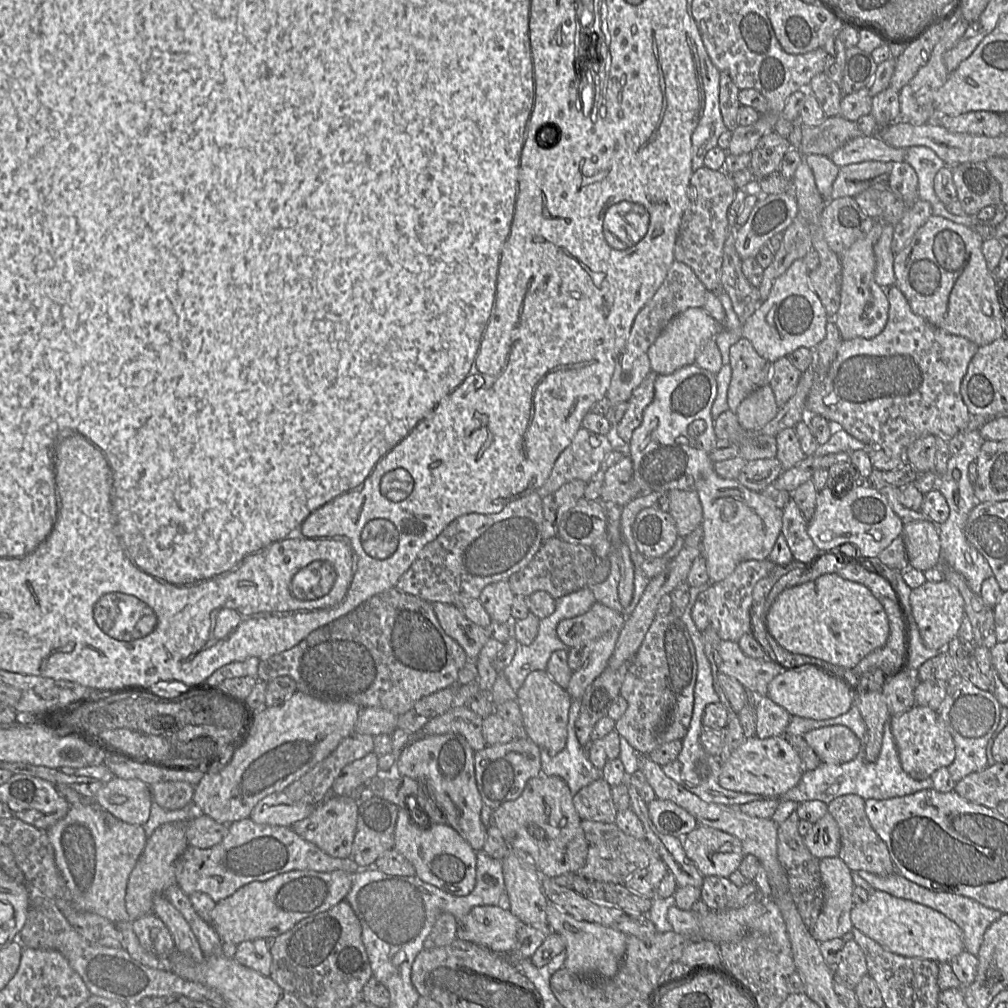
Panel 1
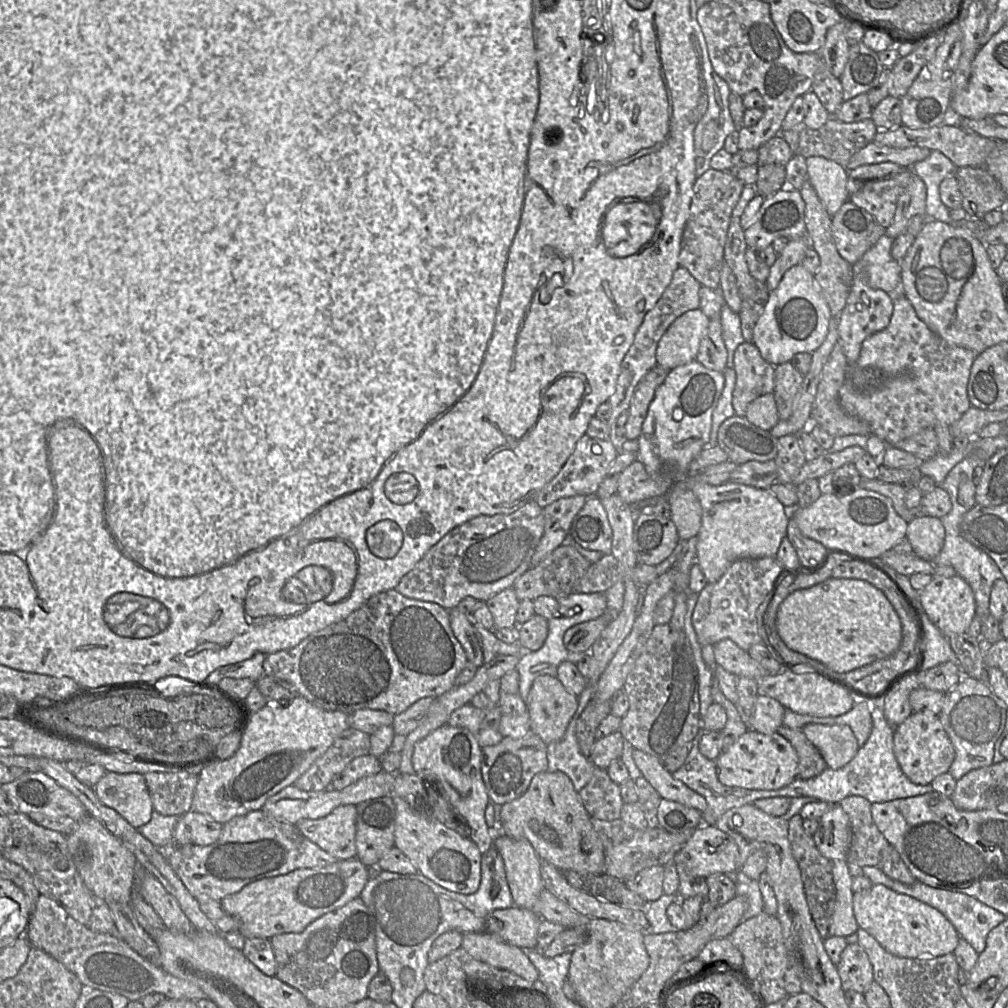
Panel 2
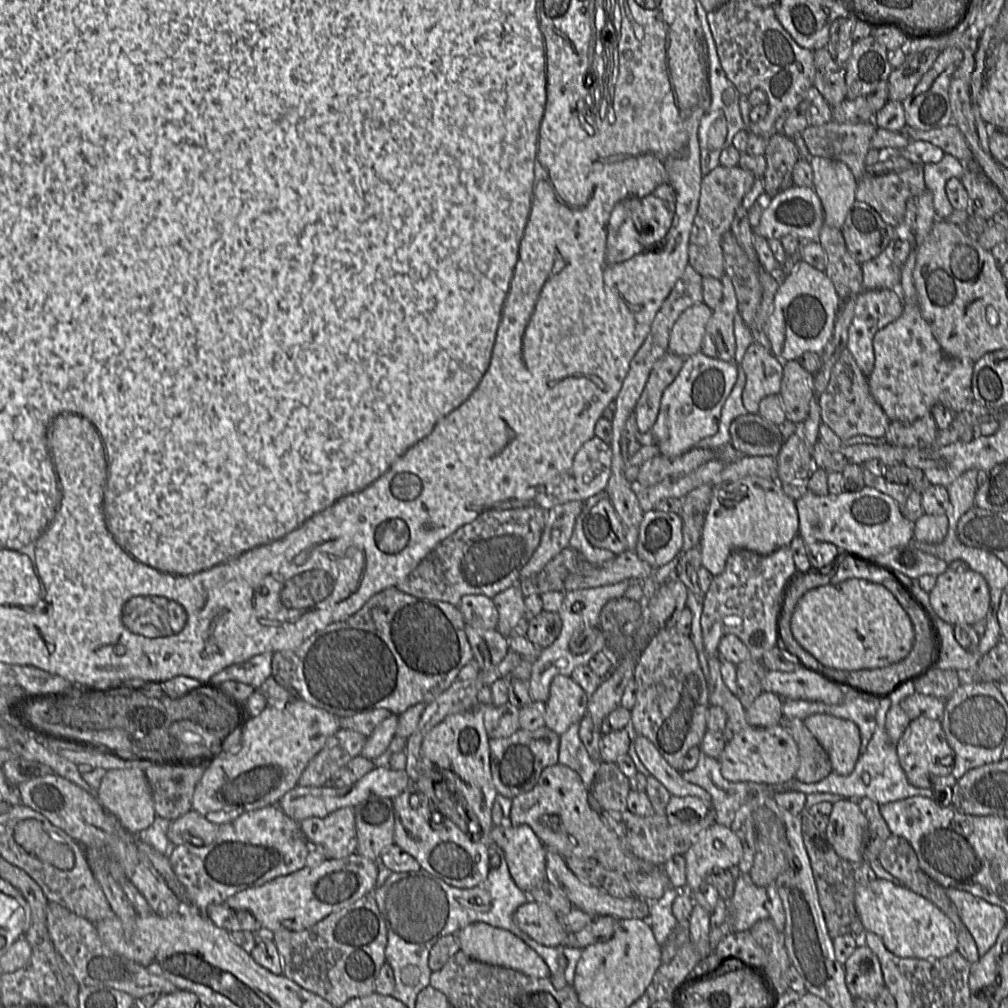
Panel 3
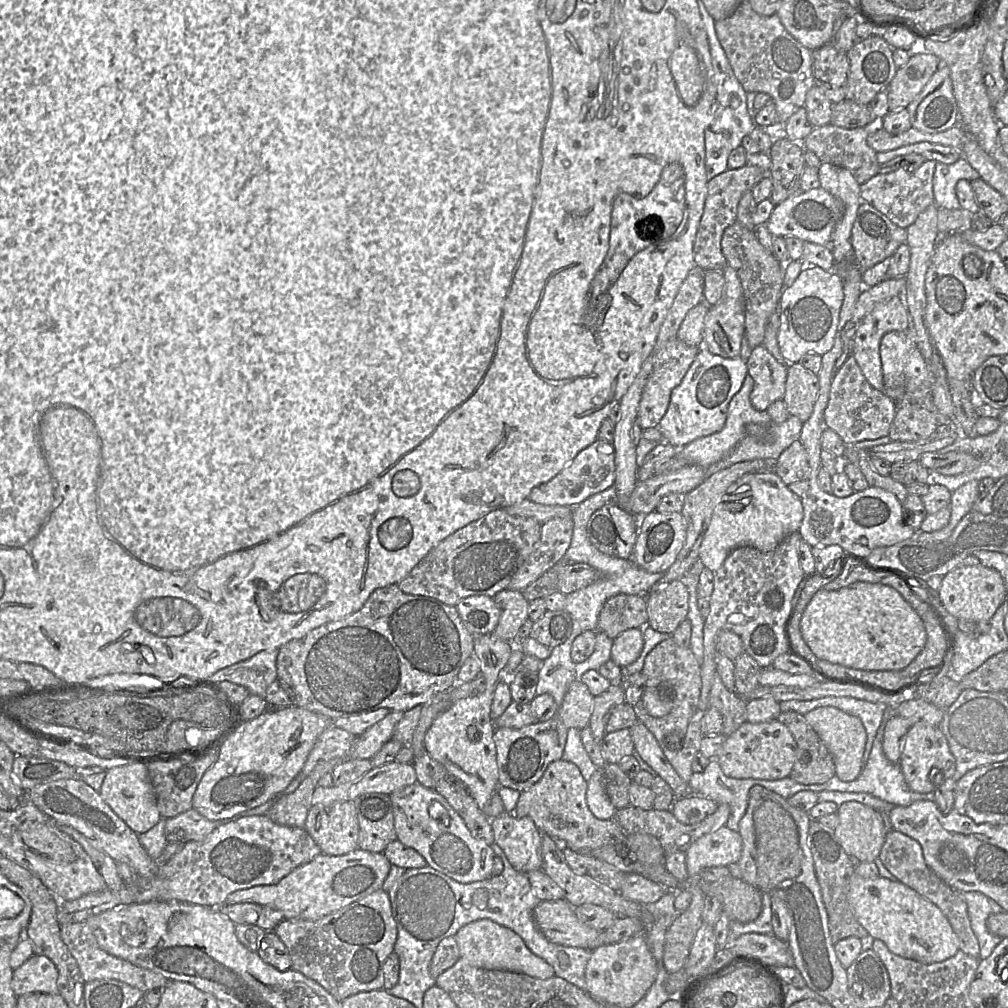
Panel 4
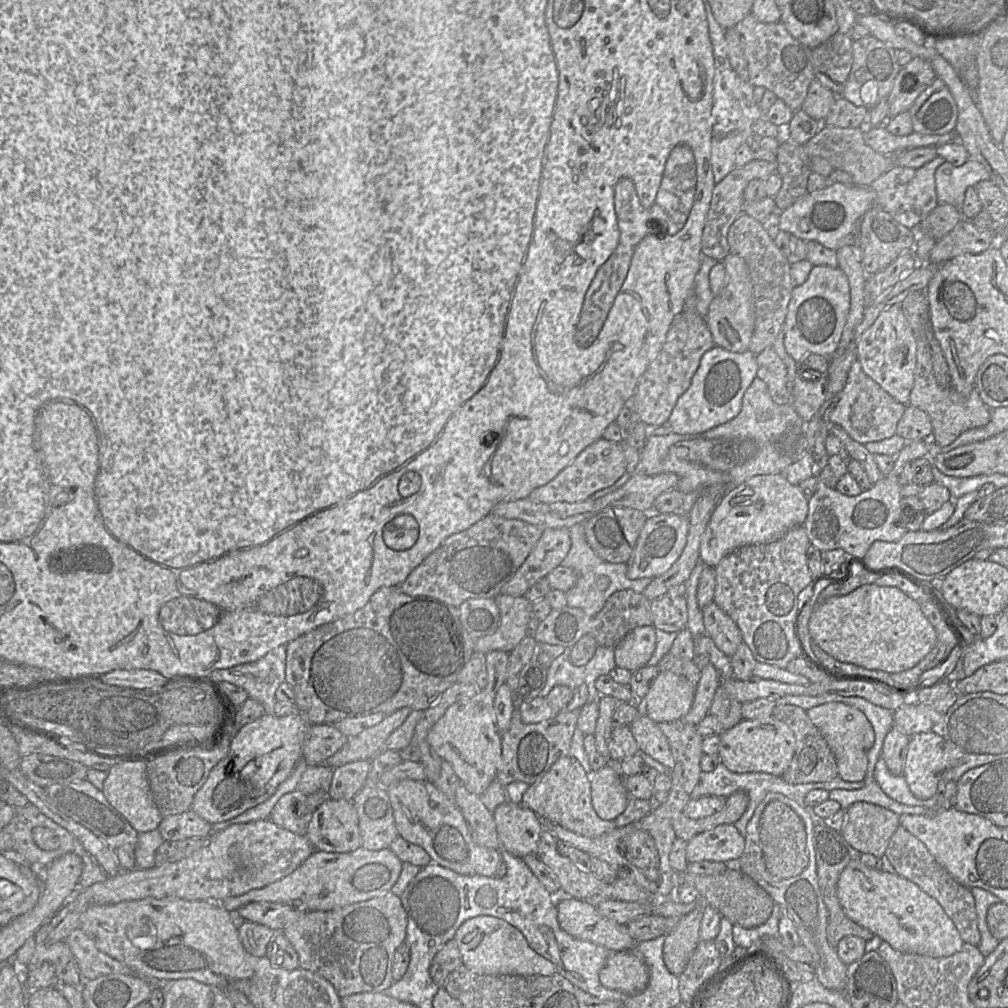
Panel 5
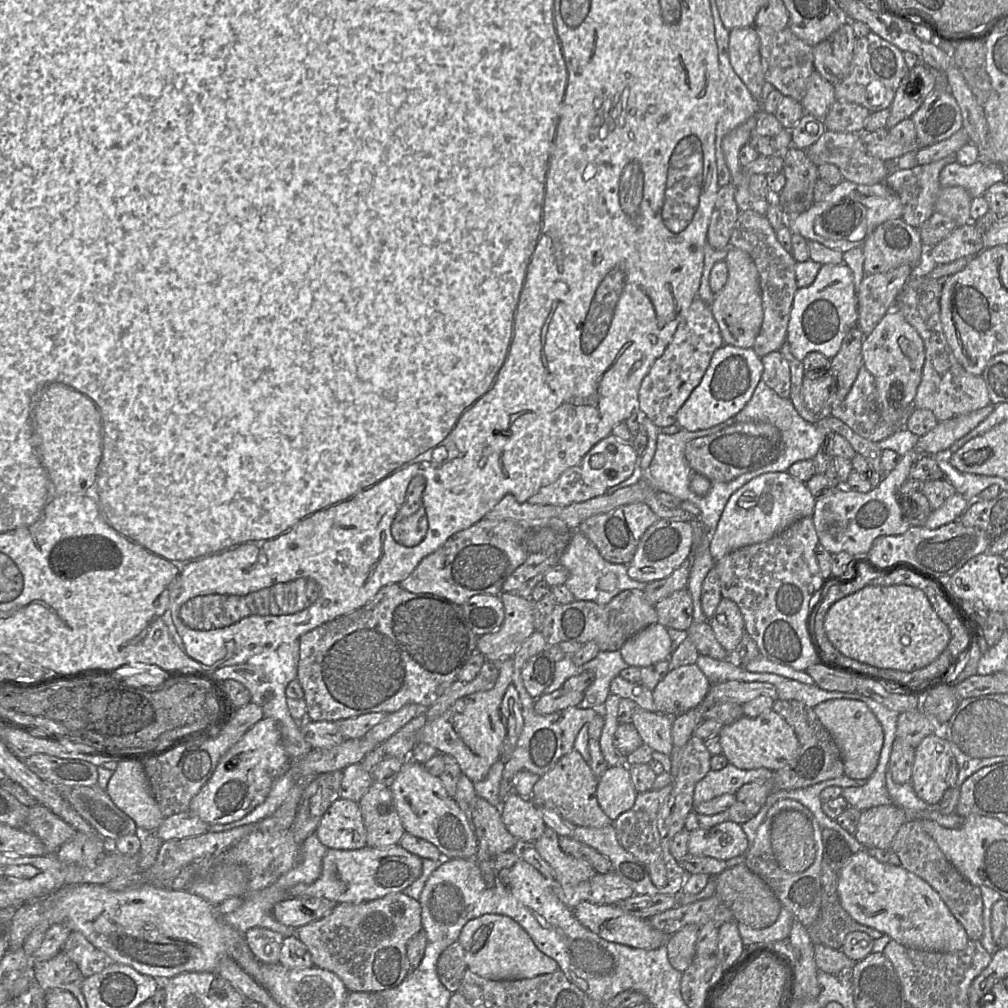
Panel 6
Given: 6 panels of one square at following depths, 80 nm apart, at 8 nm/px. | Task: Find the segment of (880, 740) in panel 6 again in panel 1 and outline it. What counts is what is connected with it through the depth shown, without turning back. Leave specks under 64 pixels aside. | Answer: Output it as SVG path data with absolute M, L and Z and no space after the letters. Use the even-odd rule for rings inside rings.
M844 725L811 730L803 735L821 763L840 765L851 761L861 749L861 740Z

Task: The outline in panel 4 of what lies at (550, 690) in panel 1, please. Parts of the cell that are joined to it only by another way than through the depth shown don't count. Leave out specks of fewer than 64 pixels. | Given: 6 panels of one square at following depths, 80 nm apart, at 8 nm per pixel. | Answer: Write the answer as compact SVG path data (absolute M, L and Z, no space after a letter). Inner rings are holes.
M581 681L570 684L561 704L558 707L556 717L569 728L583 729L588 727L594 696L587 686Z

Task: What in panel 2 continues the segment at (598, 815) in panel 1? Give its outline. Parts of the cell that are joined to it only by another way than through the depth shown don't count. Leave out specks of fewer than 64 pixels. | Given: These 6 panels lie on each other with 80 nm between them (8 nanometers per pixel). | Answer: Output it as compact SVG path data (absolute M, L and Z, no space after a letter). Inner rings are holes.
M595 769L590 781L579 791L583 806L591 818L612 821L620 818L623 801L620 785L613 782L606 769Z

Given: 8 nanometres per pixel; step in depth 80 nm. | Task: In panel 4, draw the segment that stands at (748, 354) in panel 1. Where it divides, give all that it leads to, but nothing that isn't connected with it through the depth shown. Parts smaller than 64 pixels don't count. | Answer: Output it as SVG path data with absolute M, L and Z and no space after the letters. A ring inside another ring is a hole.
M762 345L751 350L746 363L748 375L754 381L751 404L756 410L765 411L773 402L783 399L787 367Z

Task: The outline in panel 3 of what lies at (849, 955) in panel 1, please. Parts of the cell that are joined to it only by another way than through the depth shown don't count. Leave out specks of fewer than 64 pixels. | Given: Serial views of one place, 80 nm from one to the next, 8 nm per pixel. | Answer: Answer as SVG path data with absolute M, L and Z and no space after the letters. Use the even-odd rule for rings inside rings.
M857 946L844 964L845 981L853 998L874 1001L886 987L878 957L867 946Z

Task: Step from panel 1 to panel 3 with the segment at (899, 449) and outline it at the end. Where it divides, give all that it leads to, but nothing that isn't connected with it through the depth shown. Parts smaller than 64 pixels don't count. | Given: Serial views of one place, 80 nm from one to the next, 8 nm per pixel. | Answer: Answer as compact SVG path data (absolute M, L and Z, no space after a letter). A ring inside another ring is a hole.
M904 304L900 317L877 331L872 343L875 363L872 372L867 377L869 389L890 421L911 423L931 413L932 407L938 403L956 415L974 402L972 374L975 362L946 354L935 339L930 326L922 317L918 305Z

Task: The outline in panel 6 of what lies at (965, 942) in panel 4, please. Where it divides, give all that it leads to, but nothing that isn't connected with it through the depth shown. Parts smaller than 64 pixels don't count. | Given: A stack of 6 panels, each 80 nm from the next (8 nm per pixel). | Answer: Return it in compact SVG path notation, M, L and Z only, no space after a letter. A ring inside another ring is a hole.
M917 820L906 821L898 830L890 848L900 859L900 866L926 881L941 897L953 916L964 927L969 940L983 936L983 900L979 886L966 879L945 857L935 840Z

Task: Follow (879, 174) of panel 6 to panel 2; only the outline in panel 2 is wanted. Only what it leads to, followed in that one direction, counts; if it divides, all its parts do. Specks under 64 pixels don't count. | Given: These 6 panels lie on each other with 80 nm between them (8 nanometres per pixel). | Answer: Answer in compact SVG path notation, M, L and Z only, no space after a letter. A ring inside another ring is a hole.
M831 116L818 129L800 127L798 154L824 157L847 168L851 157L872 142L877 131L872 119L844 123Z

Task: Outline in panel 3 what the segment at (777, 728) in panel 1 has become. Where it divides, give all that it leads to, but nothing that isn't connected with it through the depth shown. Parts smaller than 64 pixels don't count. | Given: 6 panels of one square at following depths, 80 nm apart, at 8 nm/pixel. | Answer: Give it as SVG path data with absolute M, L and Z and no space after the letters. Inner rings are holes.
M763 691L745 710L748 725L753 727L771 727L778 725L782 713L783 700L777 694Z

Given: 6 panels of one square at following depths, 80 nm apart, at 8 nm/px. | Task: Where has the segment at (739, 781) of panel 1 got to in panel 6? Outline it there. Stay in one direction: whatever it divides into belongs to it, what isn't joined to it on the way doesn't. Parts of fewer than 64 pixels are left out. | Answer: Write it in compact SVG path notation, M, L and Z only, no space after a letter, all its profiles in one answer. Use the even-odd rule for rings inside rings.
M773 709L757 717L743 715L732 724L723 726L719 735L722 754L739 769L764 767L777 771L789 765L797 756L798 739L793 728Z

